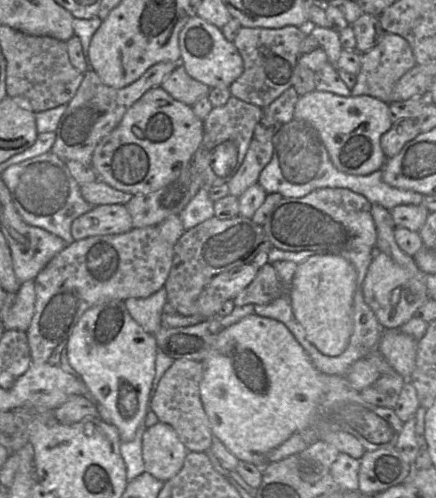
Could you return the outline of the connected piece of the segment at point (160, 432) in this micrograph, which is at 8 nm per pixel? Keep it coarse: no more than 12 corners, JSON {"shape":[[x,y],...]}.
{"shape":[[163,422],[145,429],[145,471],[164,482],[188,450]]}

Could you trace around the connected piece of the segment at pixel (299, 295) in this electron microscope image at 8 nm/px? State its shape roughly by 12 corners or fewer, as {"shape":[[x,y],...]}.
{"shape":[[337,254],[298,264],[290,304],[307,339],[340,355],[357,271]]}

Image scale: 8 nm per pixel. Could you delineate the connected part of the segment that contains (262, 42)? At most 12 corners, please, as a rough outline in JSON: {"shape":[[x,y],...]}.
{"shape":[[240,27],[231,96],[262,109],[293,85],[305,27]]}

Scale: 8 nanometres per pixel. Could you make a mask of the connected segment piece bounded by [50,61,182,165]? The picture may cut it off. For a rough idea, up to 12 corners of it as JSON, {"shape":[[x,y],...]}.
{"shape":[[158,63],[124,88],[88,69],[50,151],[90,165],[97,144],[180,63]]}

